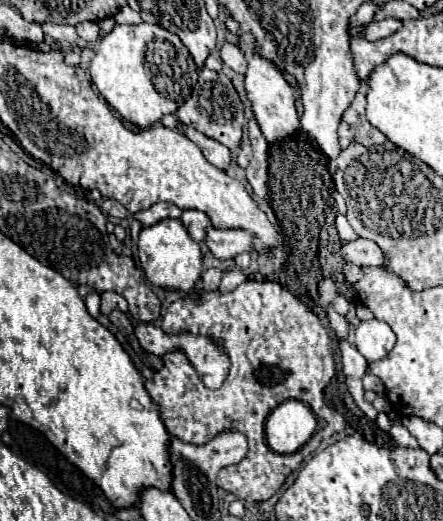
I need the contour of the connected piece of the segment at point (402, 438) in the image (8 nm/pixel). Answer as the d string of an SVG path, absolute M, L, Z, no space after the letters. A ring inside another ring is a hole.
M393 423L391 435L393 435L393 441L395 441L397 447L407 447L407 449L417 449L419 447L415 437L401 423Z

